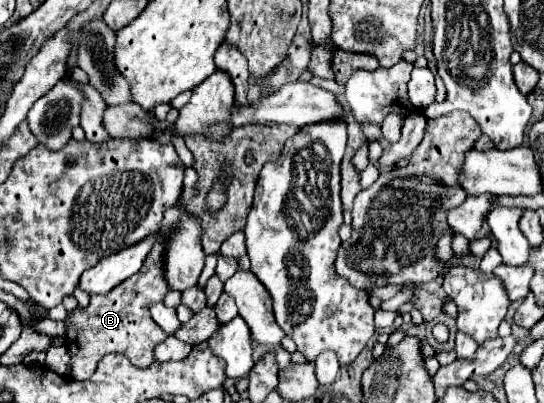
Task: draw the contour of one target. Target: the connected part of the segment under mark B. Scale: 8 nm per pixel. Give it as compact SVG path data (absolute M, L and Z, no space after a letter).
M159 238L149 252L149 256L143 262L141 272L137 276L129 276L129 280L121 282L113 292L91 296L91 302L87 308L75 308L67 318L67 332L65 332L65 346L71 357L70 377L74 380L87 380L95 372L99 360L105 354L119 352L125 354L135 366L145 368L149 366L153 358L155 344L163 342L167 338L157 324L153 324L153 318L149 316L149 304L161 302L165 294L169 292L169 286L163 280L161 272L161 258L163 258L163 240Z

